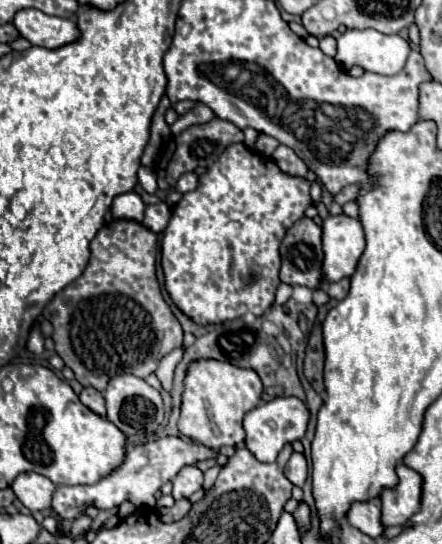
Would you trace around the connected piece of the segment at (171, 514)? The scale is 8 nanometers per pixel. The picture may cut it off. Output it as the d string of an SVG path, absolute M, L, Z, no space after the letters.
M180 499L180 501L176 501L174 507L170 507L170 509L160 509L158 513L160 513L160 519L164 519L166 523L172 523L172 521L182 519L182 517L190 511L190 507L192 507L192 503L190 503L188 499Z

